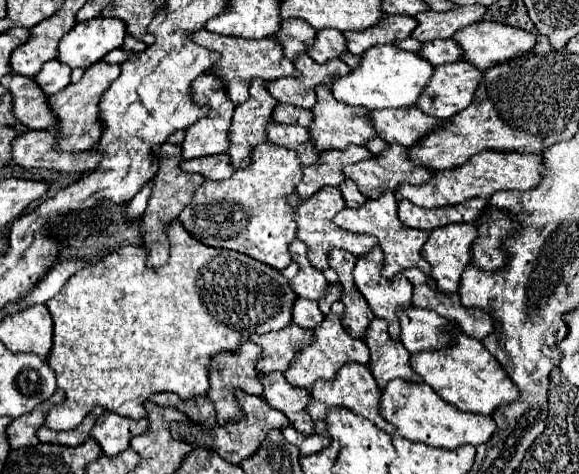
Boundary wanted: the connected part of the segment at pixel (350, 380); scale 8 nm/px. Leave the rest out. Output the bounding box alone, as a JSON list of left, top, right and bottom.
[307,364,395,434]

